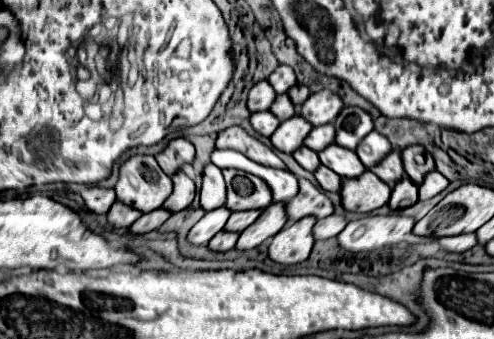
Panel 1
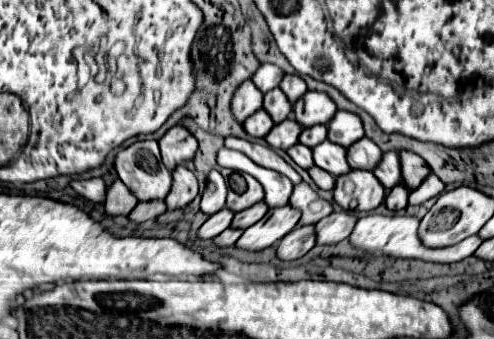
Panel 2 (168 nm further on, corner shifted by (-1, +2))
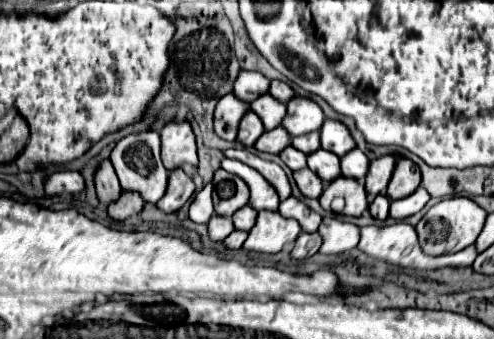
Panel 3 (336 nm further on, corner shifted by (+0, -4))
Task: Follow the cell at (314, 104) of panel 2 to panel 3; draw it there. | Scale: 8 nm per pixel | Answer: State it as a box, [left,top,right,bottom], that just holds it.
[281,96,325,138]

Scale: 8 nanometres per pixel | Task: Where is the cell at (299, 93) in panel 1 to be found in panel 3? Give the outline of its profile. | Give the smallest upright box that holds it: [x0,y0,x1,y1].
[269,80,295,104]

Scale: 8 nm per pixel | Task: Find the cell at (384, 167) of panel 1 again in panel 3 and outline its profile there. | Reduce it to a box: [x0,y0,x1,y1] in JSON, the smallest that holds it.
[365,156,395,200]

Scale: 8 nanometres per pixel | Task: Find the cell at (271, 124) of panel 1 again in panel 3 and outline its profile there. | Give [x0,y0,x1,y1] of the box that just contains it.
[237,110,265,146]

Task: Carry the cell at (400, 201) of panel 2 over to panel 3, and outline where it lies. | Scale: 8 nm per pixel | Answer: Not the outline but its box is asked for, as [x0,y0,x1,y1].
[369,196,391,220]

